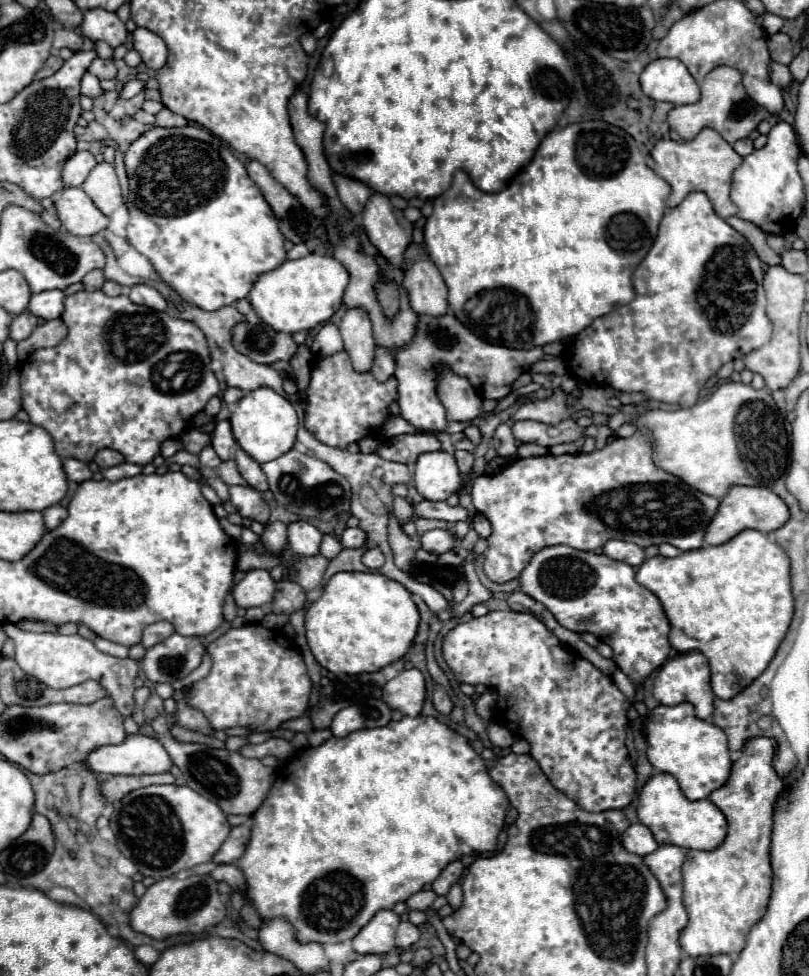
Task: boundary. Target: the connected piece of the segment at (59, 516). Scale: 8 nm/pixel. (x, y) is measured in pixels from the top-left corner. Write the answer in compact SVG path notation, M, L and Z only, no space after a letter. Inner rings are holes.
M53 505L53 507L47 507L47 509L43 511L43 519L45 519L47 531L55 529L65 517L67 517L67 509L61 507L61 505Z

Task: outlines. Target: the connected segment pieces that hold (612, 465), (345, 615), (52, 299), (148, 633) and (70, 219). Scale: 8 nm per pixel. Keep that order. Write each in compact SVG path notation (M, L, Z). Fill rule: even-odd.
M637 429L627 439L617 437L589 455L543 455L515 459L493 475L479 475L473 481L471 495L475 509L483 513L493 527L493 533L487 539L489 549L485 553L483 569L495 583L507 583L519 577L533 553L549 545L569 545L581 551L595 551L609 539L623 539L641 547L671 543L681 551L699 549L703 547L707 525L719 507L719 499L689 487L679 477L659 469L653 463L653 435L647 429Z
M335 573L323 595L307 607L307 643L317 663L331 673L359 675L379 671L399 661L411 647L419 625L419 611L411 593L381 573Z
M59 289L43 291L37 295L31 295L29 311L41 319L57 319L63 313L63 301L65 301L63 291L59 291Z
M157 621L157 623L149 625L149 627L145 627L141 643L143 643L143 647L149 649L149 647L157 645L157 641L169 637L171 633L173 633L173 625L171 625L171 623L167 623L167 621Z
M65 187L55 199L55 209L61 225L77 237L93 237L109 227L109 217L95 207L81 187Z

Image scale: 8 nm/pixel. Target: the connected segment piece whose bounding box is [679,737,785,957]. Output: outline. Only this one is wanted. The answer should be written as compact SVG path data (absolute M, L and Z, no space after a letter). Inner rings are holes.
M769 737L747 741L743 755L733 763L727 783L709 795L727 817L729 831L717 849L689 851L683 863L683 905L689 923L679 943L689 957L741 953L747 933L767 911L773 875L769 865L773 805L785 789L785 783L771 765L773 753L775 743Z

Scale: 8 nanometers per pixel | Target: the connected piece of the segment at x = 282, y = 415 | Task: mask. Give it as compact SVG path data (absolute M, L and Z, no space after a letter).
M265 387L247 393L237 403L237 407L235 407L235 411L233 411L229 421L231 421L231 427L233 427L235 441L257 463L273 461L273 459L285 455L295 443L297 425L299 425L293 405L283 395L275 393L273 389L265 389Z

